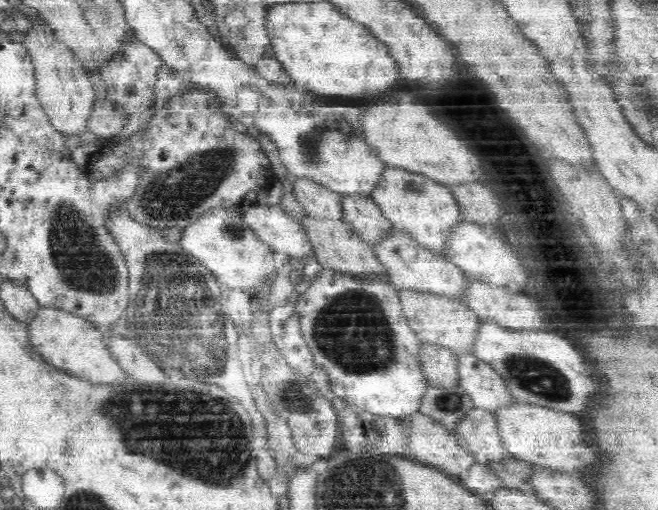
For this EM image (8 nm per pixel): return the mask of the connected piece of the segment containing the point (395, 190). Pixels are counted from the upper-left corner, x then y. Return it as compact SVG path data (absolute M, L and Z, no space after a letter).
M388 167L380 186L372 192L372 200L392 222L398 232L406 233L413 240L434 251L444 254L450 242L451 230L464 222L457 198L448 186L426 177L425 174L404 168Z

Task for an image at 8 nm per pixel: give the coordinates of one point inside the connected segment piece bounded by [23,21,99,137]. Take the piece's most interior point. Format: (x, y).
(68, 99)

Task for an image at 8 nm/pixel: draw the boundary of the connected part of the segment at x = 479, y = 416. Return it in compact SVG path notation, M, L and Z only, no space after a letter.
M476 408L460 421L454 432L458 442L468 449L480 464L514 458L504 448L496 413Z

